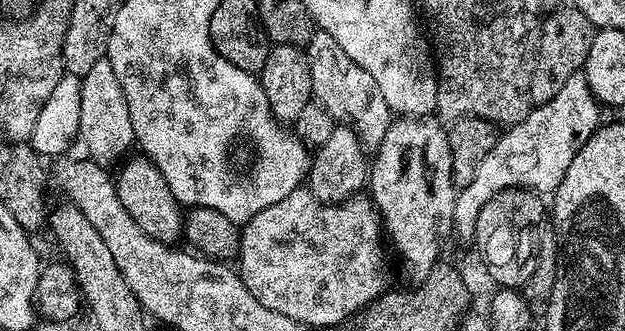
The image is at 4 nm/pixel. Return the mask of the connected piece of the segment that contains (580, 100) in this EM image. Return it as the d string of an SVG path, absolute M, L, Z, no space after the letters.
M581 71L576 72L570 76L569 81L558 90L558 94L550 102L535 105L522 122L511 125L497 137L490 153L482 158L474 180L469 186L459 189L457 193L453 220L455 235L471 241L475 237L477 216L482 207L486 206L486 202L490 202L490 198L494 195L505 192L508 188L525 188L537 194L555 193L566 171L569 170L575 154L585 144L587 137L594 132L598 120L598 101Z

